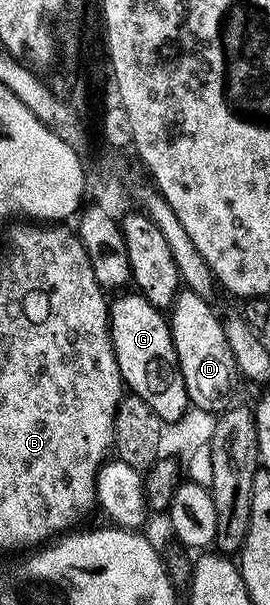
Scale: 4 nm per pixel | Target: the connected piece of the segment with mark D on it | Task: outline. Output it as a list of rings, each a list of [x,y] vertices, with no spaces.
[[[183,289],[168,312],[168,322],[191,404],[200,410],[221,413],[231,406],[240,376],[236,357],[232,357],[232,345],[228,345],[228,337],[224,333],[224,322],[220,315],[218,319],[210,306],[211,300]]]

